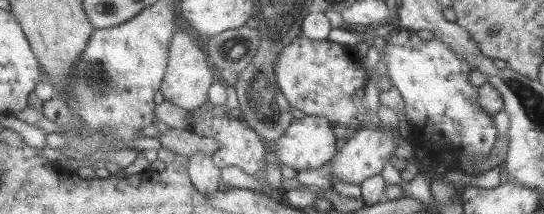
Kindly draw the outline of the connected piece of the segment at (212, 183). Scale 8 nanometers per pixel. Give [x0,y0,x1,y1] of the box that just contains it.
[188,151,223,197]

